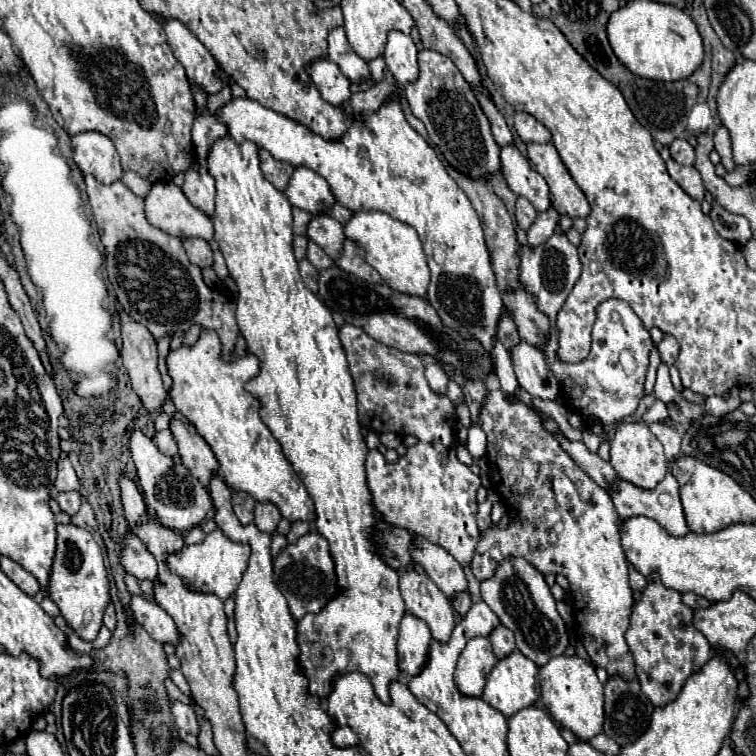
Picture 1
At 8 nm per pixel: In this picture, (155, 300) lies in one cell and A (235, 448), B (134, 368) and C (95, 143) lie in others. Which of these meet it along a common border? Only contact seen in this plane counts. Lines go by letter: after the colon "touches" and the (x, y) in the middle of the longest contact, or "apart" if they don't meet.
A: touches (220, 343)
B: touches (138, 322)
C: touches (100, 181)

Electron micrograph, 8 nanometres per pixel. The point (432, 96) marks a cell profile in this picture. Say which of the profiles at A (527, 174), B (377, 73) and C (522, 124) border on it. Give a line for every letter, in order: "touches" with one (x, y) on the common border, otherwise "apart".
A: touches (499, 158)
B: apart
C: apart

